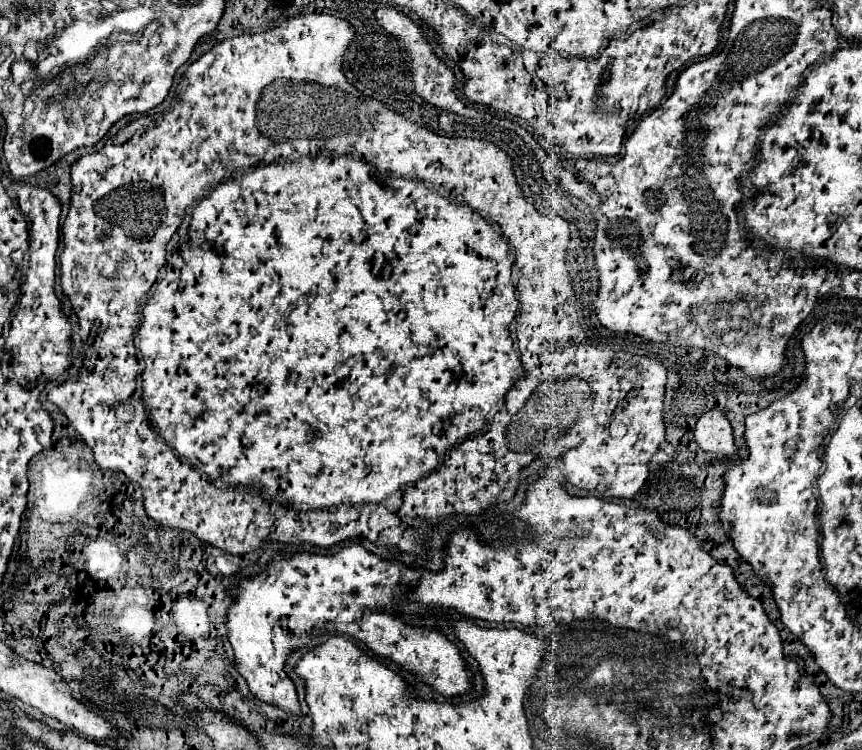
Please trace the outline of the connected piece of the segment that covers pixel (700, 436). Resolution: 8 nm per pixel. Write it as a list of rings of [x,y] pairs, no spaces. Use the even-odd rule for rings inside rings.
[[[712,408],[706,414],[702,414],[702,418],[698,418],[694,428],[694,438],[702,450],[720,452],[720,454],[736,452],[732,426],[726,420],[724,412],[718,408]]]

